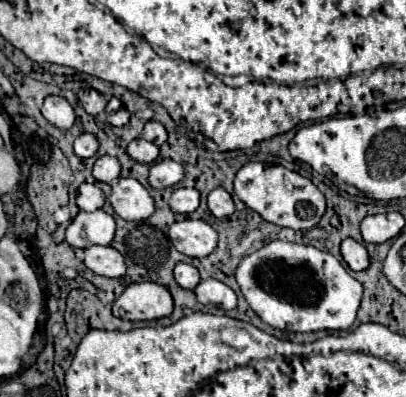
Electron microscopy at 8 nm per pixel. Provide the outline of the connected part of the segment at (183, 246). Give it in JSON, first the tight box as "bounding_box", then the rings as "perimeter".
{"bounding_box":[168,219,218,257],"perimeter":[[[182,219],[171,225],[168,237],[186,257],[206,257],[216,249],[218,233],[202,219]]]}

